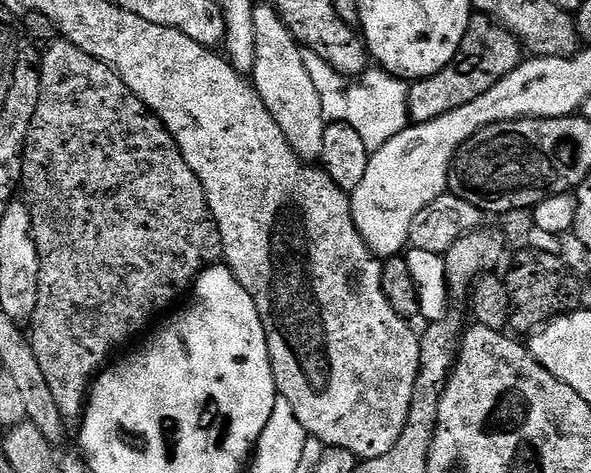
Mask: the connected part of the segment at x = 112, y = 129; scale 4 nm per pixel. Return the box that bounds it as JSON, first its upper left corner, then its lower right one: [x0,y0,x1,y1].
[22,38,224,421]

